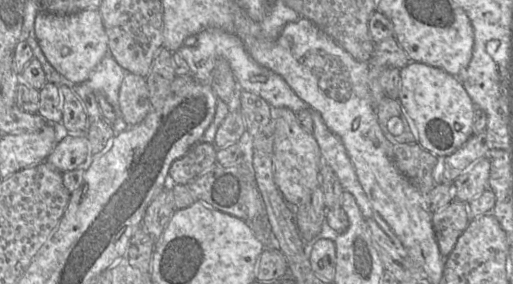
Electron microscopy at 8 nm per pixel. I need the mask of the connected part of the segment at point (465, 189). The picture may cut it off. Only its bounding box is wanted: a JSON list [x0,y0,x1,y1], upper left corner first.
[453,158,490,204]

